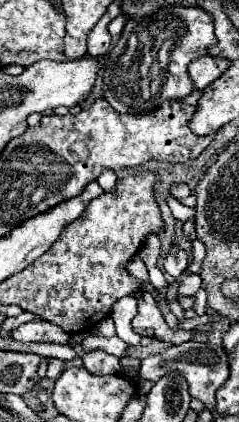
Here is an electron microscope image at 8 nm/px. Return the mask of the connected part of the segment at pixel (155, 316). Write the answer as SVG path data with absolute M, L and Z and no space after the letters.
M140 291L140 293L136 295L136 299L138 299L138 315L136 315L134 321L132 321L132 327L134 327L134 329L154 329L154 335L156 335L156 337L160 337L162 341L168 341L168 343L172 343L172 345L178 345L178 343L184 343L184 341L194 339L196 329L176 333L176 331L172 331L172 329L166 325L160 307L156 305L154 297L152 297L148 291Z

